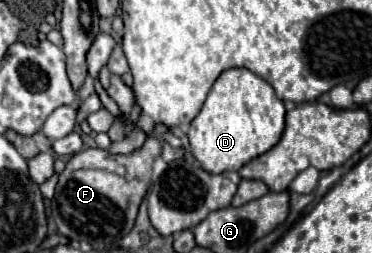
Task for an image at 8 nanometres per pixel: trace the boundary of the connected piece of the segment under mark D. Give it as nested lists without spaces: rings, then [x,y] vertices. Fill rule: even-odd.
[[[245,68],[225,70],[213,84],[201,112],[187,132],[189,146],[203,170],[223,174],[239,170],[243,164],[273,148],[285,128],[285,106],[275,90]]]

